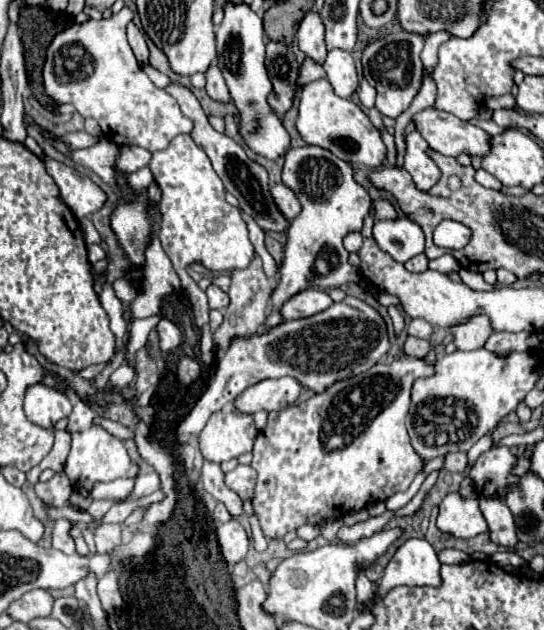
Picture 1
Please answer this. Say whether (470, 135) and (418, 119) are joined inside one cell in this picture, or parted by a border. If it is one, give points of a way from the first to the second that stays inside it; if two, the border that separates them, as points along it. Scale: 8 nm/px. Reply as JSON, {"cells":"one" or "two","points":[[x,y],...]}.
{"cells":"one","points":[[444,128]]}

